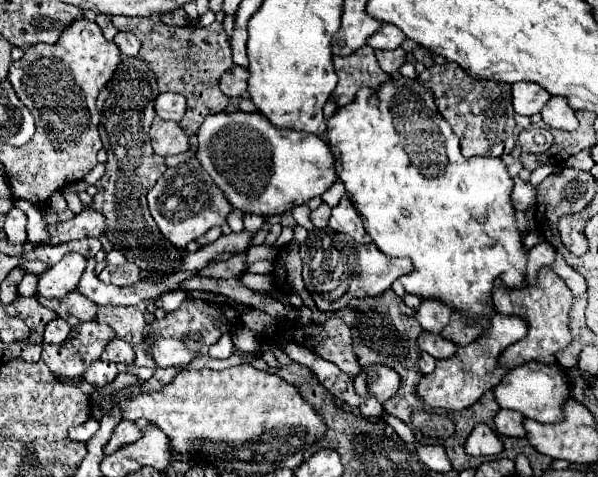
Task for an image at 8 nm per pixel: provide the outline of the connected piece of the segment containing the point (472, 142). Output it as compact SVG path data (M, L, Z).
M457 63L431 65L419 75L419 79L435 93L439 111L459 137L461 151L465 157L473 155L501 157L505 153L511 153L511 149L515 147L515 135L513 135L515 111L511 103L509 83L499 83L491 79L473 79Z

